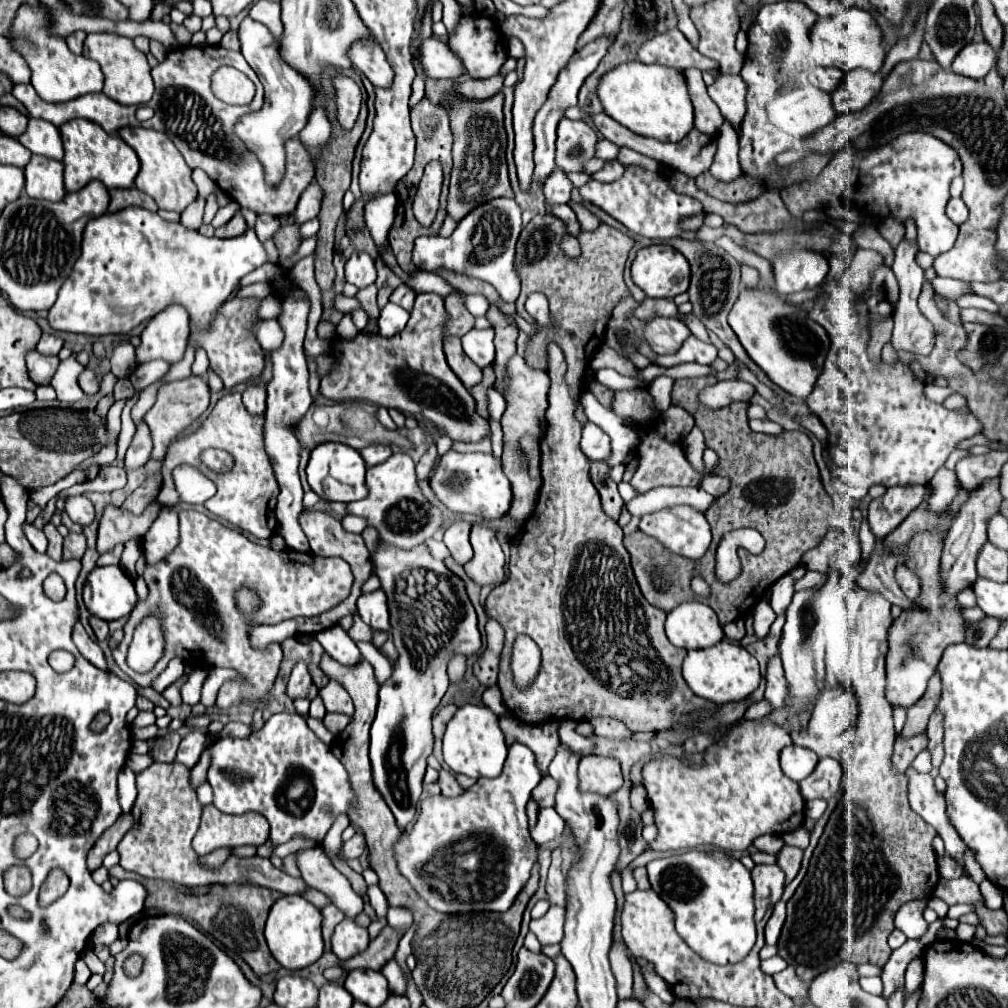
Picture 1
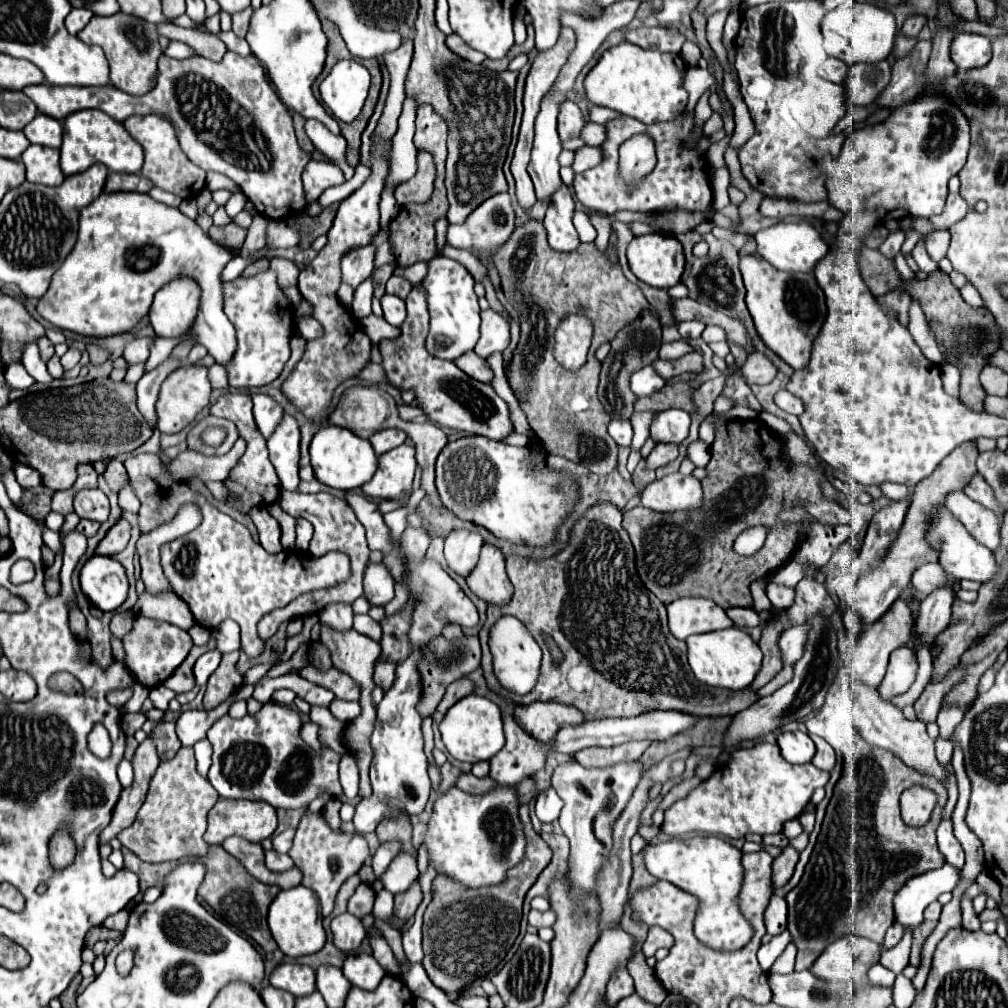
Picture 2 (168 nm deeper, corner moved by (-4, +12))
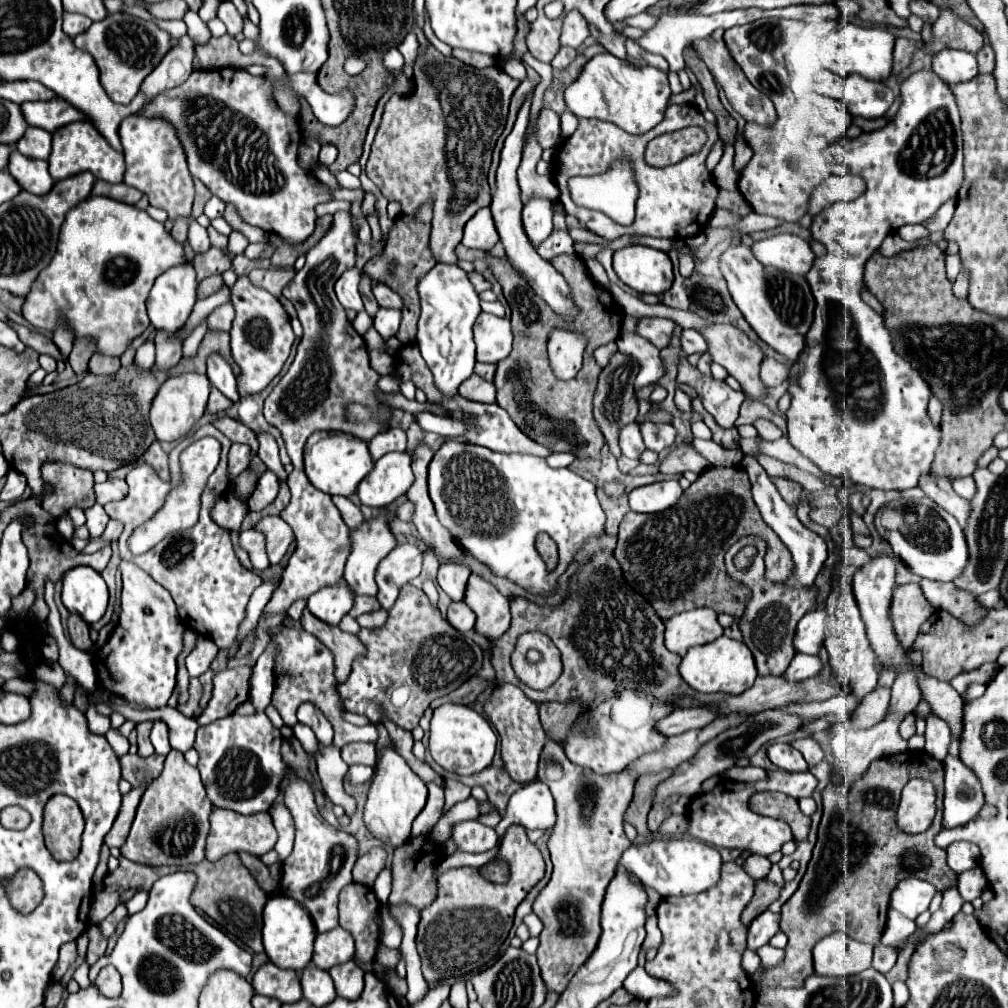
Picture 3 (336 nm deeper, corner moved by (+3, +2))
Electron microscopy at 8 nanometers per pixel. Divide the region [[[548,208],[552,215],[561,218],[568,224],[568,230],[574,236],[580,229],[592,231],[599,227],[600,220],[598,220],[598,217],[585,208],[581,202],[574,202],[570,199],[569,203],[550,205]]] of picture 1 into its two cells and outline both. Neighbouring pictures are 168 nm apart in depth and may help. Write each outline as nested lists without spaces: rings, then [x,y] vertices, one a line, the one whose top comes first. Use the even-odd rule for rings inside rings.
[[[570,199],[568,206],[573,209],[573,212],[576,214],[577,221],[579,221],[581,229],[585,231],[596,230],[599,227],[600,220],[598,217],[590,212],[589,209],[583,206],[581,202],[574,202]]]
[[[568,203],[563,205],[550,205],[548,206],[550,213],[554,216],[561,218],[568,224],[568,230],[572,235],[576,235],[580,231],[581,227],[579,221],[577,221],[576,214],[573,209],[568,206]]]

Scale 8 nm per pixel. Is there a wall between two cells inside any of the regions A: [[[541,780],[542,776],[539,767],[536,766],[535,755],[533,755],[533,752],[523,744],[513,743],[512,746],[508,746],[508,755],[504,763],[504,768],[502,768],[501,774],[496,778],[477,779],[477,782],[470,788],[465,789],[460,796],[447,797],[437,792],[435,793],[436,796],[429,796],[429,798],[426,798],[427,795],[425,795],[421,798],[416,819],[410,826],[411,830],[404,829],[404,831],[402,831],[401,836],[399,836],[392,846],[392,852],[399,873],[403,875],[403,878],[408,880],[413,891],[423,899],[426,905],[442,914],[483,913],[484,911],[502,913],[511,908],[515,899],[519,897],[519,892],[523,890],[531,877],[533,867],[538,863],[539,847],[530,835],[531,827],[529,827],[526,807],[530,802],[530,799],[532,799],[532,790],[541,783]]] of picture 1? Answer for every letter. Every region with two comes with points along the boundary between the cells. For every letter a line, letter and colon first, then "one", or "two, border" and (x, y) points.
A: one

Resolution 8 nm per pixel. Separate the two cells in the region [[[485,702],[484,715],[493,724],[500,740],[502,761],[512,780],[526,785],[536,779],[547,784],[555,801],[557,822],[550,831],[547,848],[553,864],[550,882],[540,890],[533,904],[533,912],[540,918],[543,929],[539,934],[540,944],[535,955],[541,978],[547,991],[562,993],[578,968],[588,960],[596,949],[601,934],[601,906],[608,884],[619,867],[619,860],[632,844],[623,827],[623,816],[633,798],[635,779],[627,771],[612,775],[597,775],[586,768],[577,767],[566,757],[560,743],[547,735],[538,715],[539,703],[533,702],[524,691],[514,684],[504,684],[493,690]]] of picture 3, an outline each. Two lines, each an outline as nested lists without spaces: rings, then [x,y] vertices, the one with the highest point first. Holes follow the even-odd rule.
[[[504,684],[493,690],[485,702],[484,715],[493,724],[493,729],[500,740],[502,761],[512,780],[526,785],[537,779],[539,759],[547,742],[547,732],[542,729],[538,715],[539,703],[533,702],[524,691],[514,684]]]
[[[550,736],[539,759],[537,779],[547,784],[555,801],[557,822],[550,831],[547,848],[553,864],[550,882],[540,890],[533,904],[533,912],[540,918],[543,929],[535,955],[541,978],[547,991],[562,993],[578,968],[588,960],[596,949],[601,934],[601,906],[608,884],[619,867],[619,860],[632,844],[623,827],[623,816],[633,798],[635,779],[627,771],[612,775],[597,775],[586,768],[577,767],[566,757],[565,750]]]

